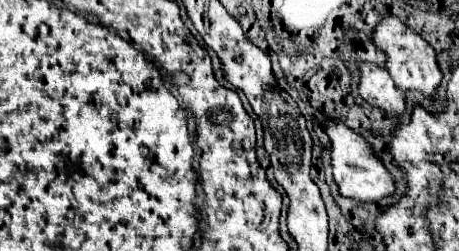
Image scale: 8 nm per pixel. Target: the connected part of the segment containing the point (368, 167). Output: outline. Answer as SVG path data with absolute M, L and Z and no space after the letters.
M329 121L327 123L327 135L331 139L331 167L333 167L333 179L339 187L339 193L343 197L355 199L355 201L381 201L383 197L391 197L395 193L395 183L389 175L389 171L383 167L383 163L373 155L371 145L353 133L345 123L341 121Z

